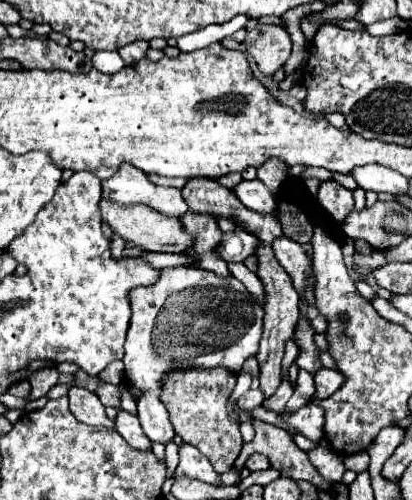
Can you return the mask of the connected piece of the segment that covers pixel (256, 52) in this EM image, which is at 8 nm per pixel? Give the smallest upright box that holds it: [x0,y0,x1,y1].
[247,25,291,75]

